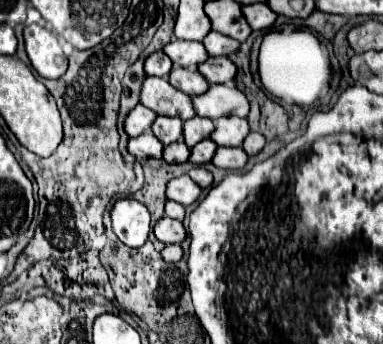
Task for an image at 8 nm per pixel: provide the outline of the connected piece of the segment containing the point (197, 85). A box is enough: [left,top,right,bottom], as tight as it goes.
[170,68,210,96]

